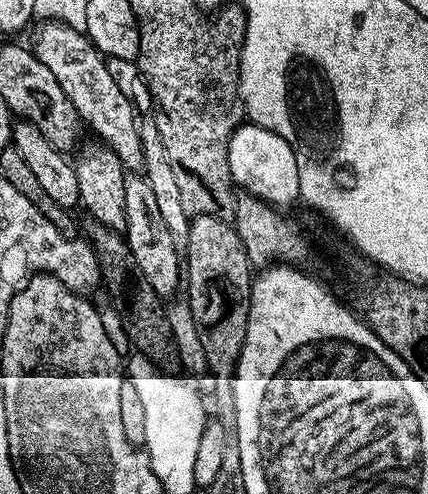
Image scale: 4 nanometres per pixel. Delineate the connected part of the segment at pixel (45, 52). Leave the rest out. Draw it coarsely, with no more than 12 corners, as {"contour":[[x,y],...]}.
{"contour":[[45,20],[30,45],[83,124],[140,171],[138,114],[81,30]]}

